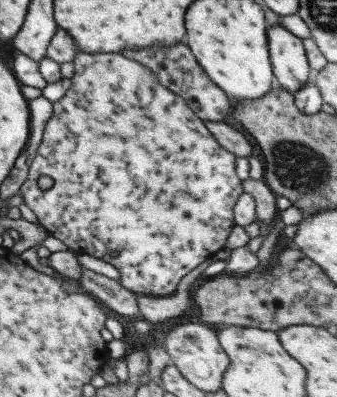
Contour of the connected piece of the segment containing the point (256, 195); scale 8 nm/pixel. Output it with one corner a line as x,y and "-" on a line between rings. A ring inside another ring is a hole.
255,179
242,180
241,188
244,193
252,196
255,203
255,219
262,221
267,226
273,225
274,218
278,215
278,210
274,204
276,195
265,182

